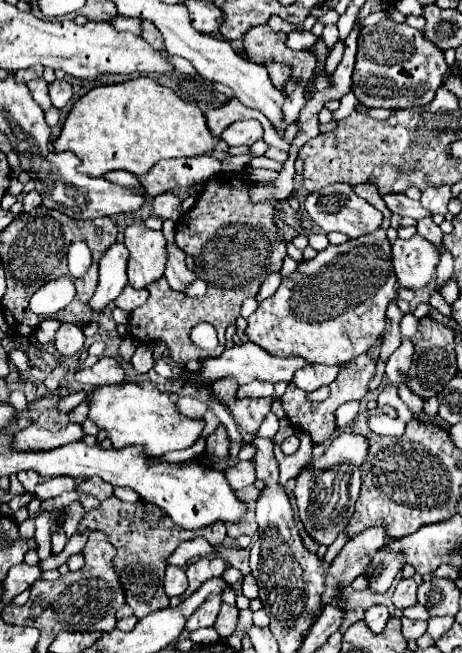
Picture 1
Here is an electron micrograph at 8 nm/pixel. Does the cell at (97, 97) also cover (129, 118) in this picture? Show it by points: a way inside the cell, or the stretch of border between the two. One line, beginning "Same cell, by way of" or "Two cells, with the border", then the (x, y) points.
Same cell, by way of (118, 119)

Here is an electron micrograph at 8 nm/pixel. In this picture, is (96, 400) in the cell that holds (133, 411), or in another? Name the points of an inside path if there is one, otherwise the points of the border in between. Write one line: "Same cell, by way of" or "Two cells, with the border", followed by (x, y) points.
Same cell, by way of (128, 403)

